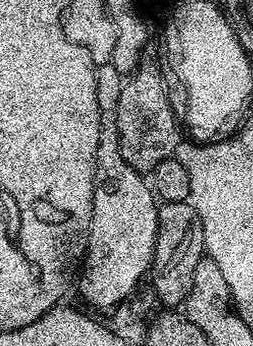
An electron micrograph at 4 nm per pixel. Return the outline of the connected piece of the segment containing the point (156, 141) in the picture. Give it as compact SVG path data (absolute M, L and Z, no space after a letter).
M142 62L122 83L125 84L117 95L117 103L115 102L121 152L127 165L142 173L152 173L159 161L174 158L177 154L177 145L183 139L183 131L181 135L177 128L179 115L178 112L177 115L173 112L173 103L169 100L165 79L155 64Z

